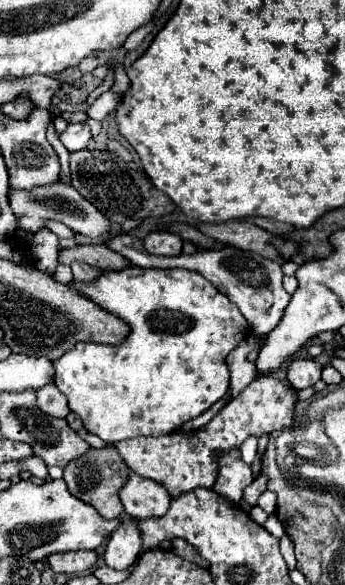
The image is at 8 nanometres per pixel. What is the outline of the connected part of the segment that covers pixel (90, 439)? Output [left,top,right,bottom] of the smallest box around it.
[76,427,107,449]

